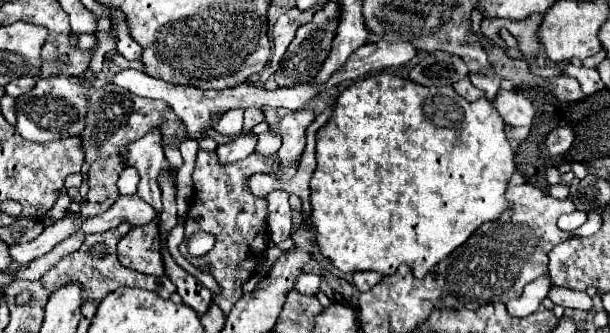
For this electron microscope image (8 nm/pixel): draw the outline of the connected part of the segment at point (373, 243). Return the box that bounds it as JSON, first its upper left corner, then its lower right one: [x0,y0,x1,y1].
[311,73,515,279]

